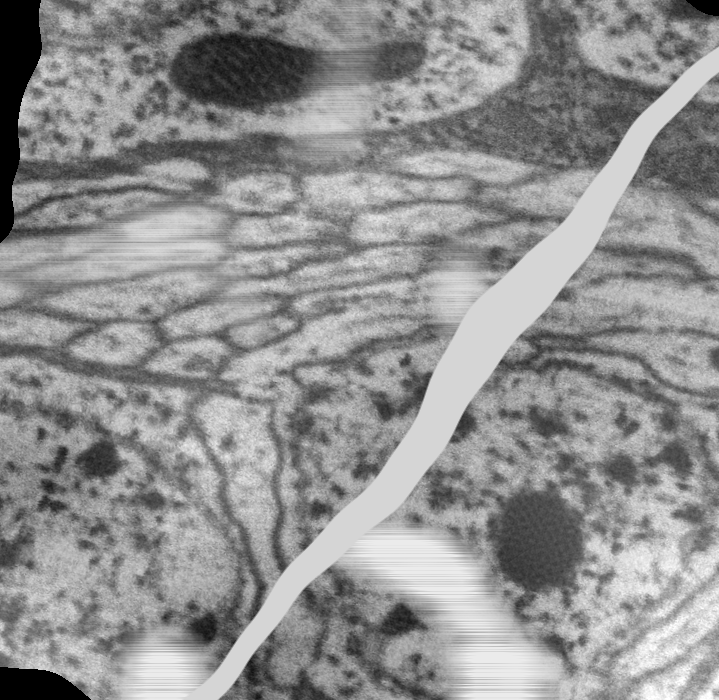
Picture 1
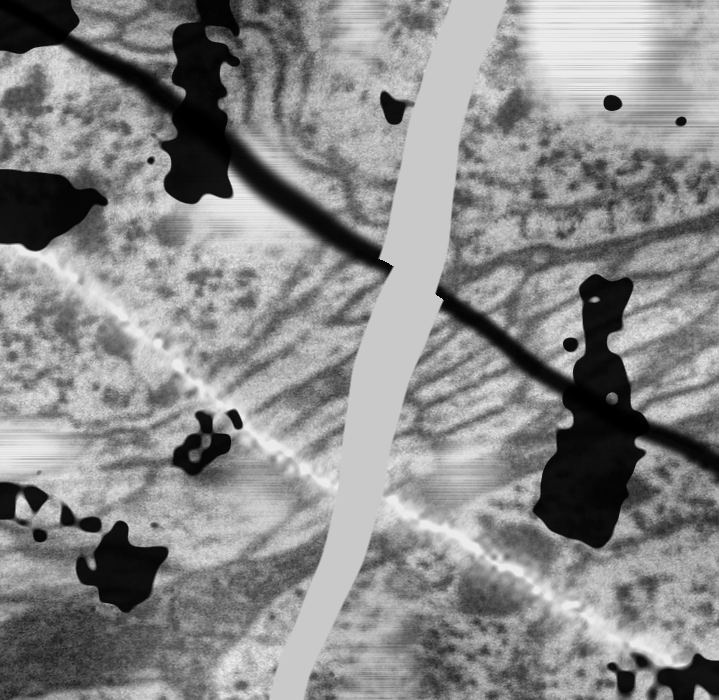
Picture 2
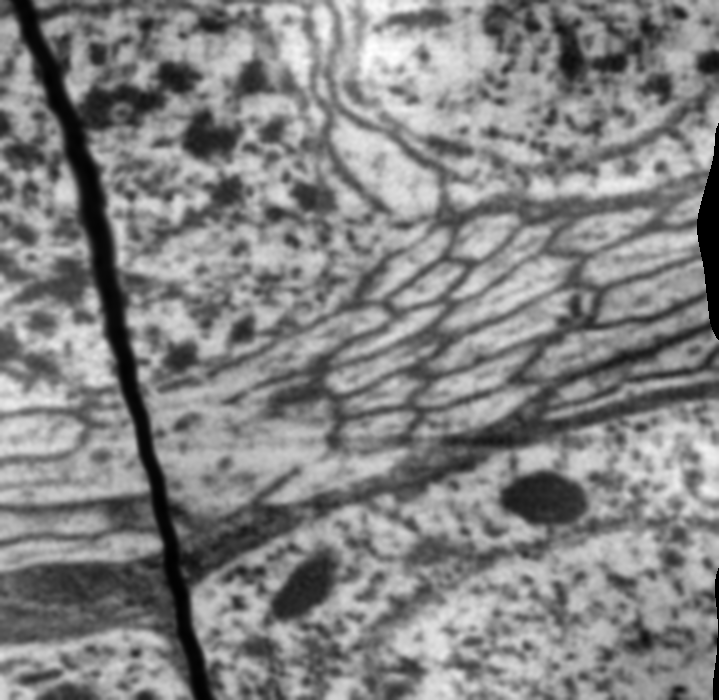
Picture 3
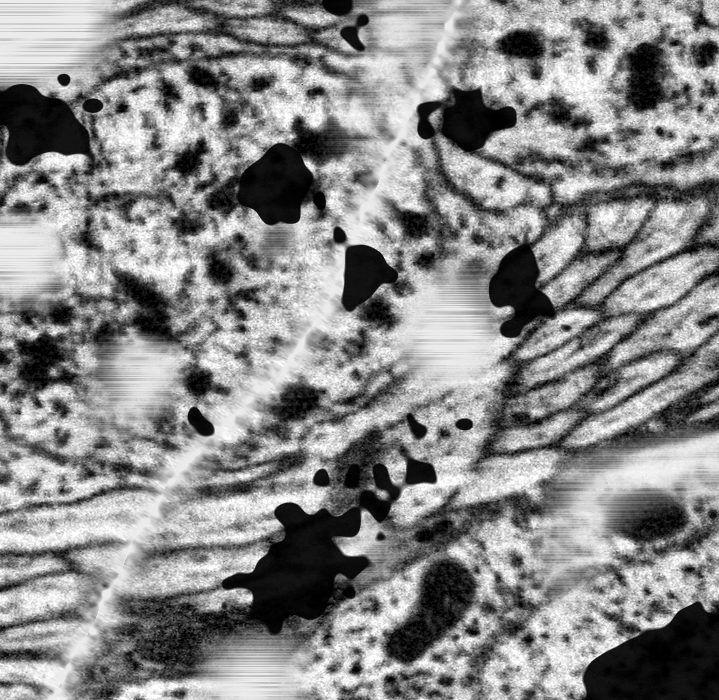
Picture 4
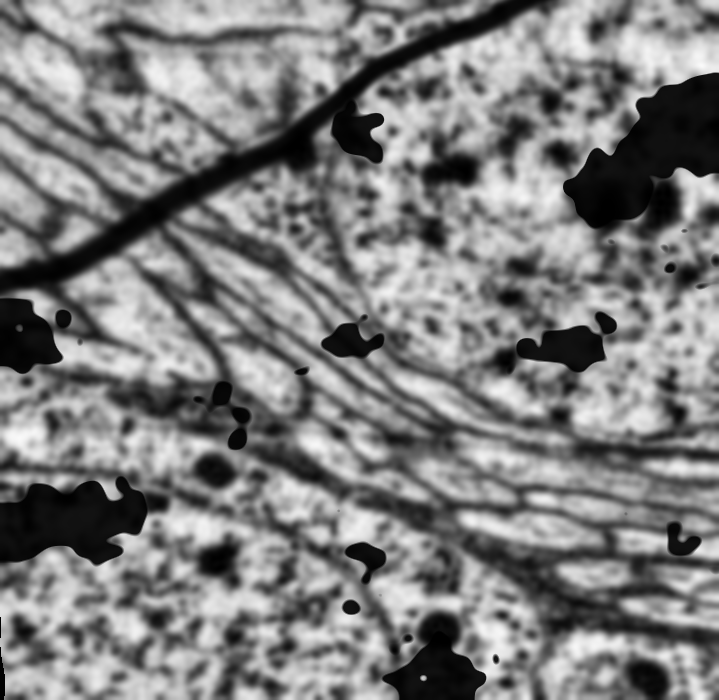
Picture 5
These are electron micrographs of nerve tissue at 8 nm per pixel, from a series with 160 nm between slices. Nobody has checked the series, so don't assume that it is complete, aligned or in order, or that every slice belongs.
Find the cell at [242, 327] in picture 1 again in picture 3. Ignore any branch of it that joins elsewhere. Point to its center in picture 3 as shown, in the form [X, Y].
[441, 279]

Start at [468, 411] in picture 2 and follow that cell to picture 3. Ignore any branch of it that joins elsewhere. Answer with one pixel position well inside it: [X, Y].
[490, 375]

